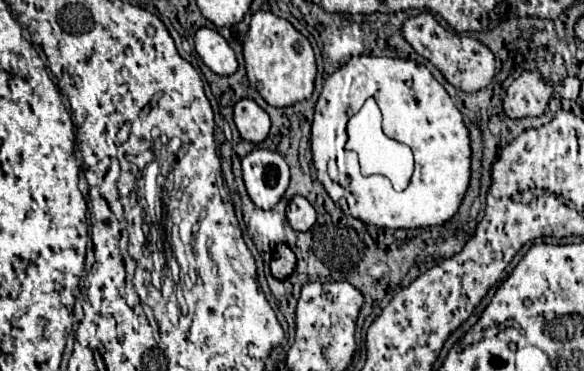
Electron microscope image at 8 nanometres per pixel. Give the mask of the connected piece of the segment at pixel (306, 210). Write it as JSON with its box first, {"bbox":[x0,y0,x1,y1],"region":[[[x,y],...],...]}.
{"bbox":[286,197,316,231],"region":[[[294,197],[288,203],[286,217],[294,231],[308,231],[316,223],[316,211],[304,197]]]}

